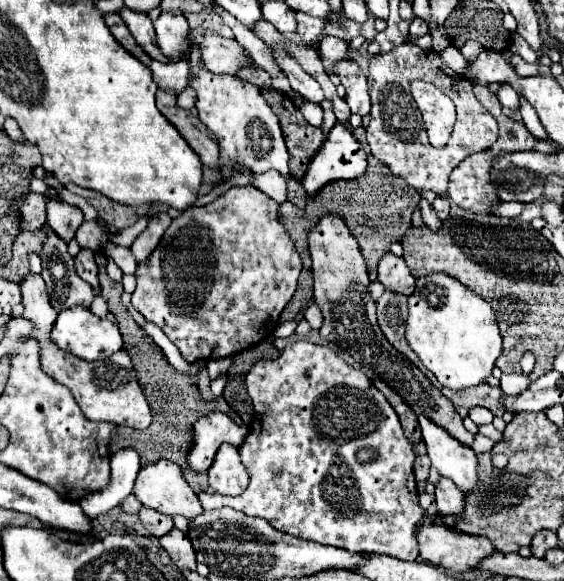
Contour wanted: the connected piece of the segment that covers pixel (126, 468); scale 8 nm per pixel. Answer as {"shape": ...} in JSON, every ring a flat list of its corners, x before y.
{"shape":[[122,448,112,454,110,458,110,484,88,498,80,500,82,510,94,520,96,516,112,510,118,506,130,492,140,470,140,458,132,448]]}

